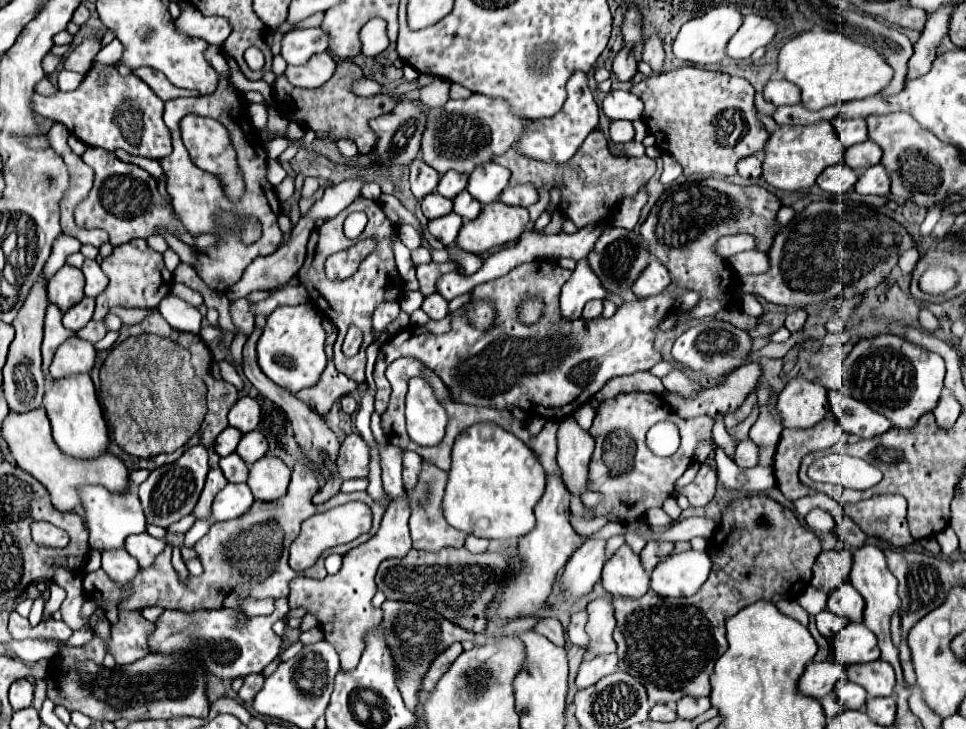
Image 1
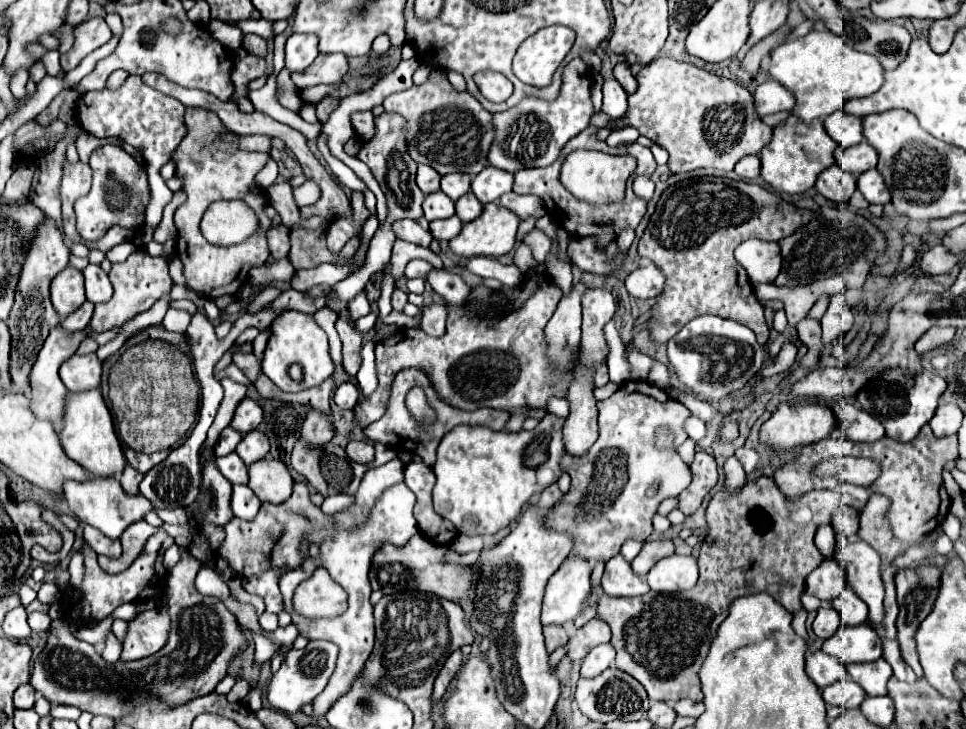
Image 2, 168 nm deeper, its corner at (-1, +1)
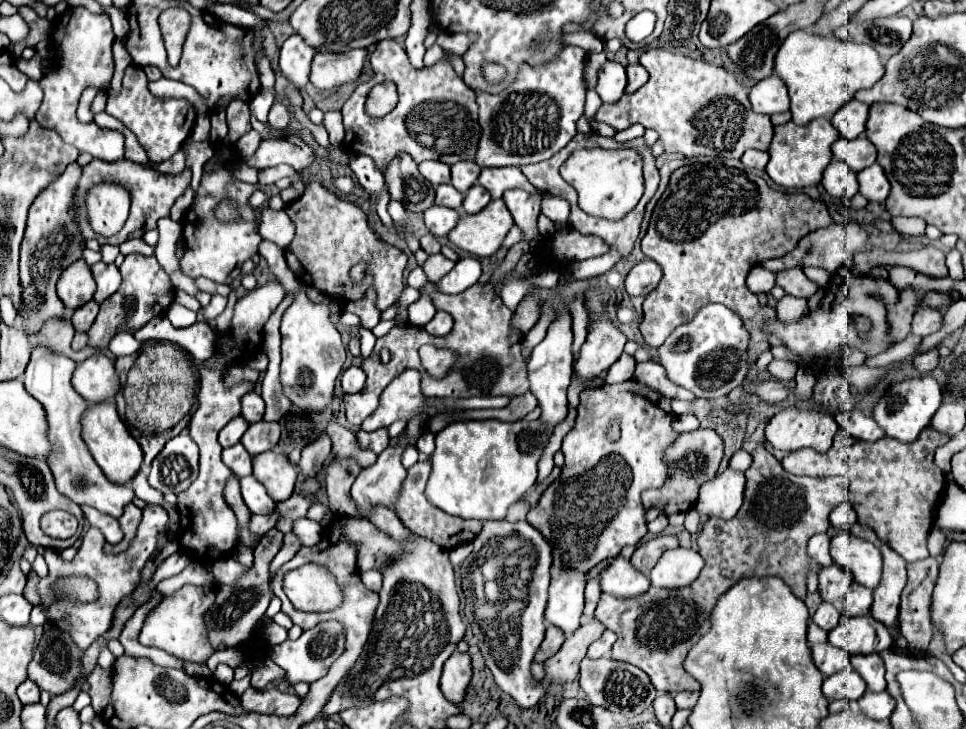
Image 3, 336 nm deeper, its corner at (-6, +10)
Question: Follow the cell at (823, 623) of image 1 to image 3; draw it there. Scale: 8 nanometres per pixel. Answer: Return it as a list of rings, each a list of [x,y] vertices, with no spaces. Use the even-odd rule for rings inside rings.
[[[822,602],[822,604],[818,606],[818,610],[816,610],[816,614],[812,616],[812,622],[818,624],[822,630],[830,632],[830,630],[840,622],[840,612],[838,612],[832,604]]]

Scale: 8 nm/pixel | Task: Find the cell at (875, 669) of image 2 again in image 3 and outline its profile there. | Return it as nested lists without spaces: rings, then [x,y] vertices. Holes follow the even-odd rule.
[[[878,654],[852,656],[852,666],[866,680],[870,692],[882,692],[882,690],[886,690],[884,664],[882,664],[882,658]]]

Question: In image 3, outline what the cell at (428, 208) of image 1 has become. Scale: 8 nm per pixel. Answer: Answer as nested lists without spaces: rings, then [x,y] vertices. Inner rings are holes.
[[[450,184],[438,186],[438,190],[436,190],[436,204],[438,206],[448,206],[452,210],[462,212],[462,200],[464,200],[464,196]]]

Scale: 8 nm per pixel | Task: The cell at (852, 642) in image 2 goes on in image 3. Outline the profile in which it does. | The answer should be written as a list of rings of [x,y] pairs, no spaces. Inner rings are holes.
[[[870,614],[858,618],[846,618],[834,630],[828,632],[828,642],[852,654],[882,652],[892,646],[890,630],[874,620]]]

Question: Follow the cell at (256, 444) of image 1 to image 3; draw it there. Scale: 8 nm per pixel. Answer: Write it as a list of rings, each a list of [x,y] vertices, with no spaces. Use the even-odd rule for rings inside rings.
[[[254,422],[250,424],[248,432],[244,432],[242,436],[242,444],[248,450],[248,454],[258,456],[262,452],[272,450],[280,440],[280,424],[278,422]]]

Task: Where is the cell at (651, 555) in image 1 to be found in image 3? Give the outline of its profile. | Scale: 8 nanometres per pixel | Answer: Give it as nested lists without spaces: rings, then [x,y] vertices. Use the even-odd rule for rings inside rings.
[[[656,536],[656,538],[640,544],[636,548],[636,552],[632,554],[630,562],[636,570],[640,570],[642,574],[648,574],[656,566],[656,562],[660,560],[660,556],[670,548],[678,548],[676,536]]]

